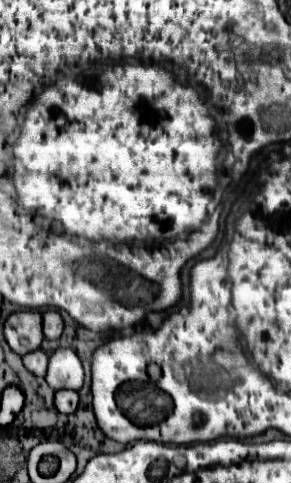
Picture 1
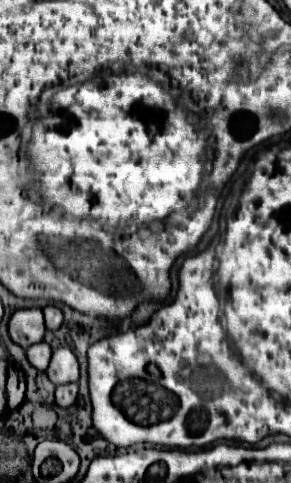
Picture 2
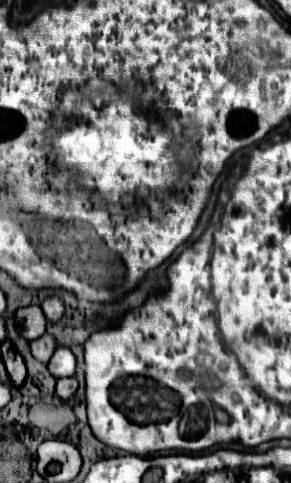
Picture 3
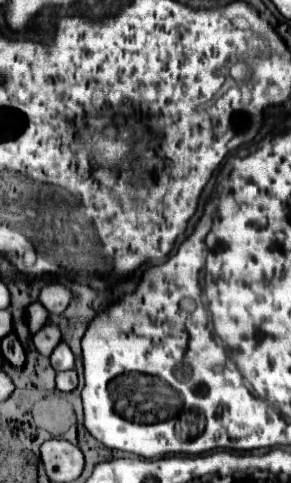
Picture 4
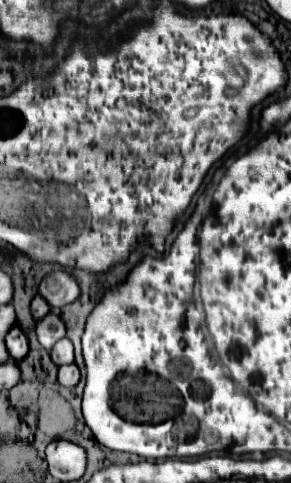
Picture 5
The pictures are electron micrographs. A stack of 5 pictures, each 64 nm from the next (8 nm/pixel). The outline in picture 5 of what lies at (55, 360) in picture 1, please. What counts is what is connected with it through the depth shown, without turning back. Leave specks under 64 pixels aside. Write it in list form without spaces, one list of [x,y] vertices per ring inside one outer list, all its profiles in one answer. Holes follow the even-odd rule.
[[[62,338],[52,350],[50,350],[52,360],[62,366],[62,364],[72,364],[74,362],[74,346],[68,338]]]

